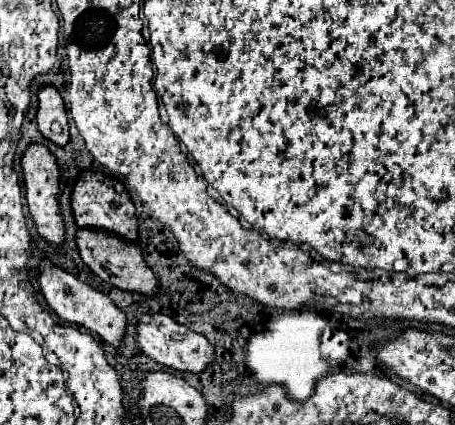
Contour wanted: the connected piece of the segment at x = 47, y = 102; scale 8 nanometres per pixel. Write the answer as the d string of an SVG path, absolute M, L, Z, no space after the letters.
M43 87L39 91L39 109L37 109L39 131L51 143L65 147L69 143L67 129L67 111L63 107L63 99L55 87Z

